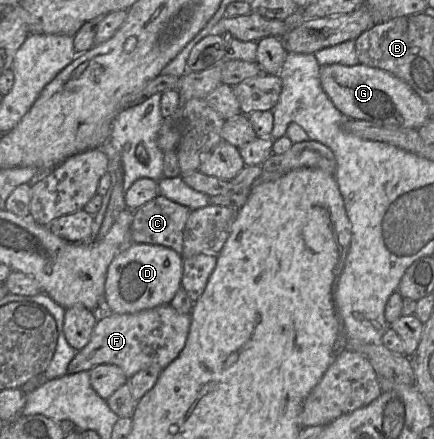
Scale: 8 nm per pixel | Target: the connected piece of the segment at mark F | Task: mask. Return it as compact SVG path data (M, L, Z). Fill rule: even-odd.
M171 304L160 305L136 313L100 313L90 341L70 361L67 374L102 365L113 364L120 367L131 378L137 372L149 367L166 368L182 351L189 333L191 316L180 313Z

